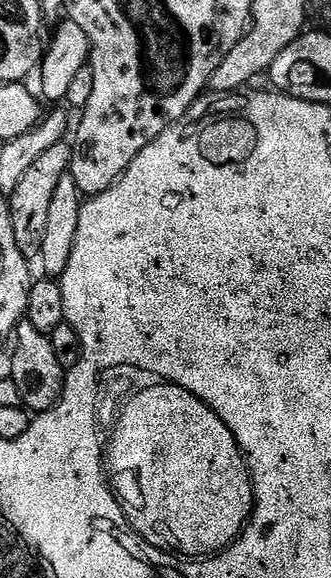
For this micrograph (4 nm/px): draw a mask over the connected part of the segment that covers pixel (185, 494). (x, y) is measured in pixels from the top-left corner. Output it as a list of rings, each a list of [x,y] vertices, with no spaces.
[[[159,387],[159,391],[147,391],[147,395],[132,394],[123,407],[119,420],[115,423],[115,432],[111,435],[111,444],[105,447],[105,470],[109,476],[112,491],[116,499],[123,506],[125,517],[131,523],[131,530],[137,532],[149,545],[168,553],[188,551],[191,557],[211,557],[226,550],[238,540],[243,528],[252,522],[254,510],[254,484],[250,471],[247,470],[247,460],[243,458],[243,451],[237,445],[233,433],[217,417],[213,409],[199,407],[195,403],[195,395],[183,395],[183,391],[175,391],[175,387]]]

